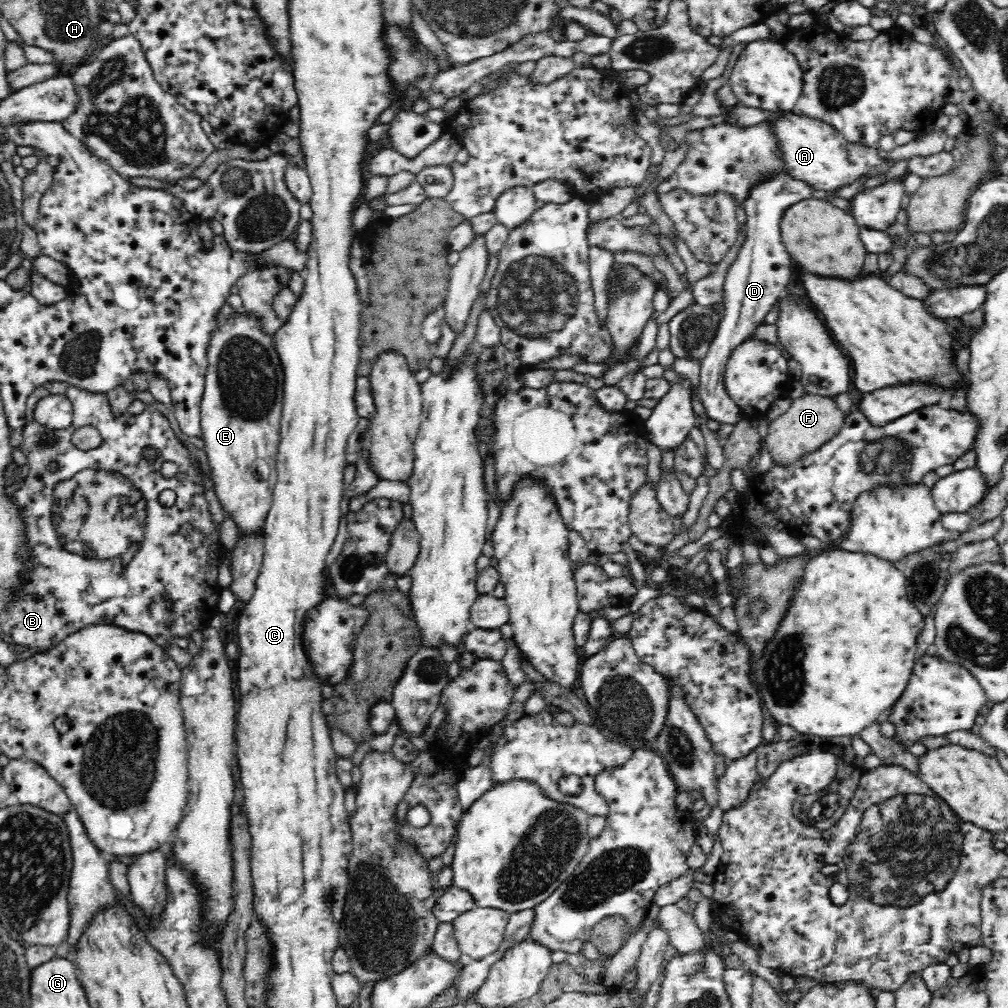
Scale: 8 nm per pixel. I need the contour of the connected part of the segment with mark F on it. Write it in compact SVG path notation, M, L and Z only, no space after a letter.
M805 393L800 398L792 399L791 405L784 414L768 422L765 444L771 458L778 464L790 464L792 460L818 450L818 447L838 434L846 415L847 413L842 411L830 397Z

